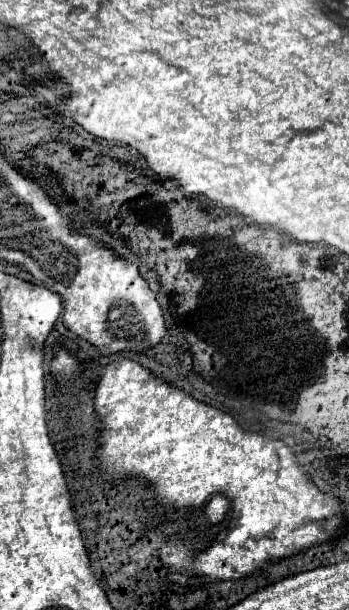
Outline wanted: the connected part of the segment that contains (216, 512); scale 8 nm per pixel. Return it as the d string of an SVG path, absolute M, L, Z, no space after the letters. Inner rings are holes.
M221 494L213 496L207 504L207 520L209 520L209 526L215 526L215 524L221 524L225 520L225 514L229 512L229 500Z

